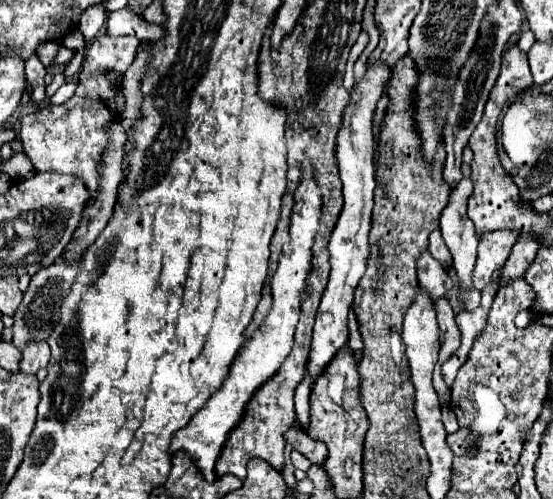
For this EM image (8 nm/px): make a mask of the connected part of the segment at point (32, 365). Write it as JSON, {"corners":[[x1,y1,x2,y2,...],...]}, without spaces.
{"corners":[[30,342,22,352,20,372,36,374,40,368,46,368,50,360,50,348,46,342]]}

